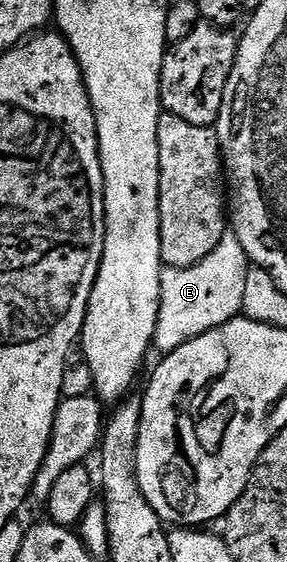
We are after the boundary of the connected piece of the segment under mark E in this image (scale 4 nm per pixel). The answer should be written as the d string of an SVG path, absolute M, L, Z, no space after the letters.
M226 234L219 246L195 266L162 267L161 305L153 335L156 351L161 354L174 352L179 346L191 342L191 338L199 338L199 334L207 334L207 330L215 330L228 320L238 319L243 306L243 285L247 283L250 267L249 255L243 250L239 238L232 234Z

